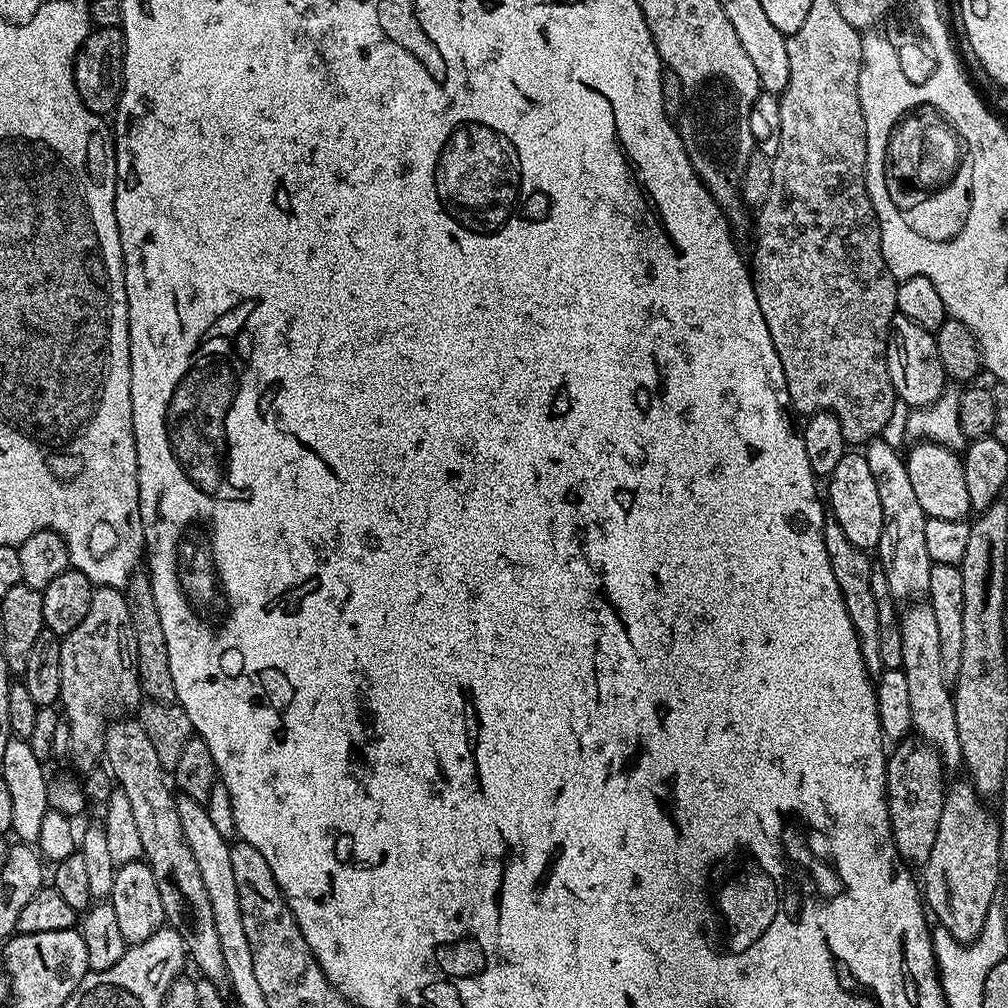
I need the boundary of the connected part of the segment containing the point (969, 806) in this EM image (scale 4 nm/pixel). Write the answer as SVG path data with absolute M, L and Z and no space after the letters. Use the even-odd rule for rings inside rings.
M961 778L956 785L949 787L944 793L944 805L942 806L942 822L938 822L938 834L934 838L934 850L930 850L930 858L922 866L924 872L924 880L922 876L922 899L926 905L927 911L934 917L935 923L946 929L949 934L956 940L967 942L976 937L982 930L982 922L986 920L986 914L990 910L990 906L997 899L996 891L1000 888L1000 863L1002 857L1000 855L1000 821L997 813L987 808L985 801L976 793L976 788L967 779Z

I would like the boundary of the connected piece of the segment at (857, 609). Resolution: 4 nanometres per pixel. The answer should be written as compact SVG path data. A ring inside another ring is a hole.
M825 519L823 529L826 554L830 558L830 570L834 570L834 579L838 582L838 590L842 590L842 602L846 602L846 614L850 614L850 622L854 622L854 630L858 634L858 646L862 650L862 658L866 662L869 673L879 673L884 668L884 663L880 657L882 654L882 634L878 622L878 602L874 598L874 586L872 585L873 557L871 560L868 557L871 555L865 549L854 546L854 542L850 542L850 538L846 538L846 534L842 534L842 526L838 526L836 520Z

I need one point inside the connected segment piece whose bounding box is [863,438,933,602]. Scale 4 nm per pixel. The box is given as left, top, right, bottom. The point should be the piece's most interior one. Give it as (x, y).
(902, 548)

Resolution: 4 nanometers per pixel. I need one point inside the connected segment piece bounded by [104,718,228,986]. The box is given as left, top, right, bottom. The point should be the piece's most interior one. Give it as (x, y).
(130, 758)

